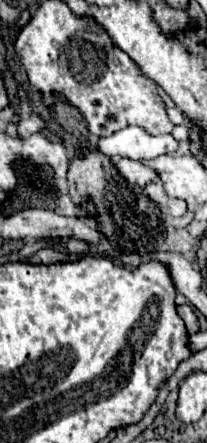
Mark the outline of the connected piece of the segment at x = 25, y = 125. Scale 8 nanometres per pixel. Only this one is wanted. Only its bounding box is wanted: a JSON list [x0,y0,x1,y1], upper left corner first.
[18,114,46,138]

